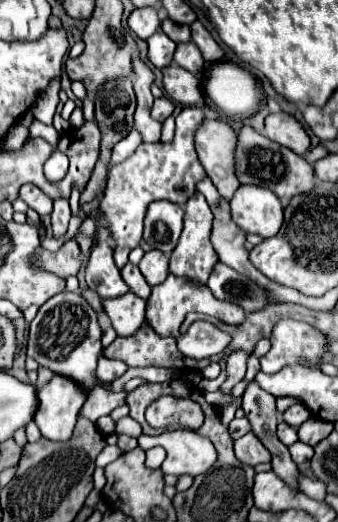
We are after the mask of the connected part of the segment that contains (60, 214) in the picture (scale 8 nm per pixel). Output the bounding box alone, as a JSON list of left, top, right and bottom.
[51,199,71,237]

